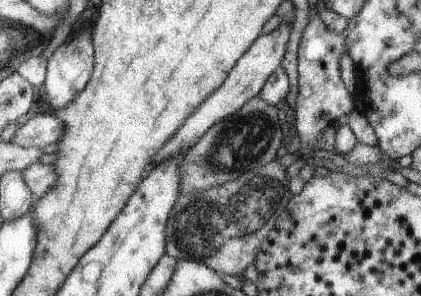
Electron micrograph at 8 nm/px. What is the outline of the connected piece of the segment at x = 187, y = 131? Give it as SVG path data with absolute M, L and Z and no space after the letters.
M281 20L281 23L274 27L270 33L261 34L253 40L251 47L236 61L235 67L228 73L228 77L224 83L216 89L215 93L209 95L209 101L204 101L179 128L176 133L163 145L160 151L152 158L150 169L161 160L175 155L181 150L187 150L200 137L203 132L215 122L222 120L229 114L235 113L246 101L249 101L253 96L257 96L263 83L272 71L279 67L279 62L285 53L285 46L289 41L289 29L291 23Z

